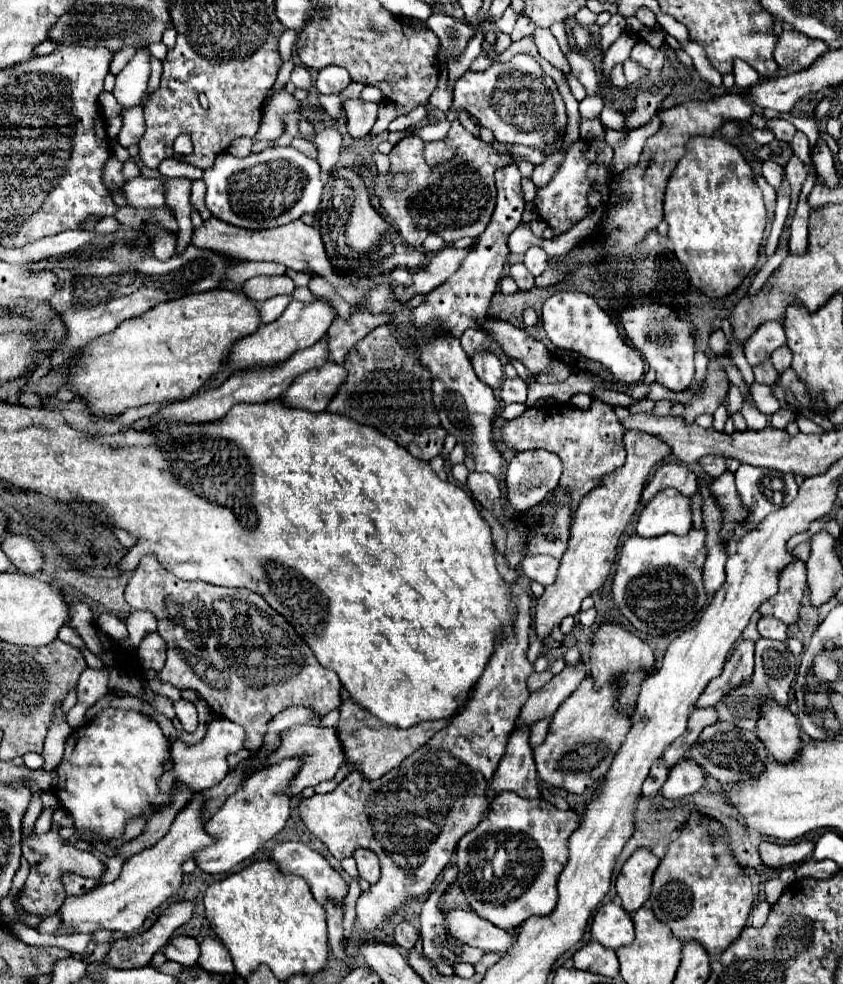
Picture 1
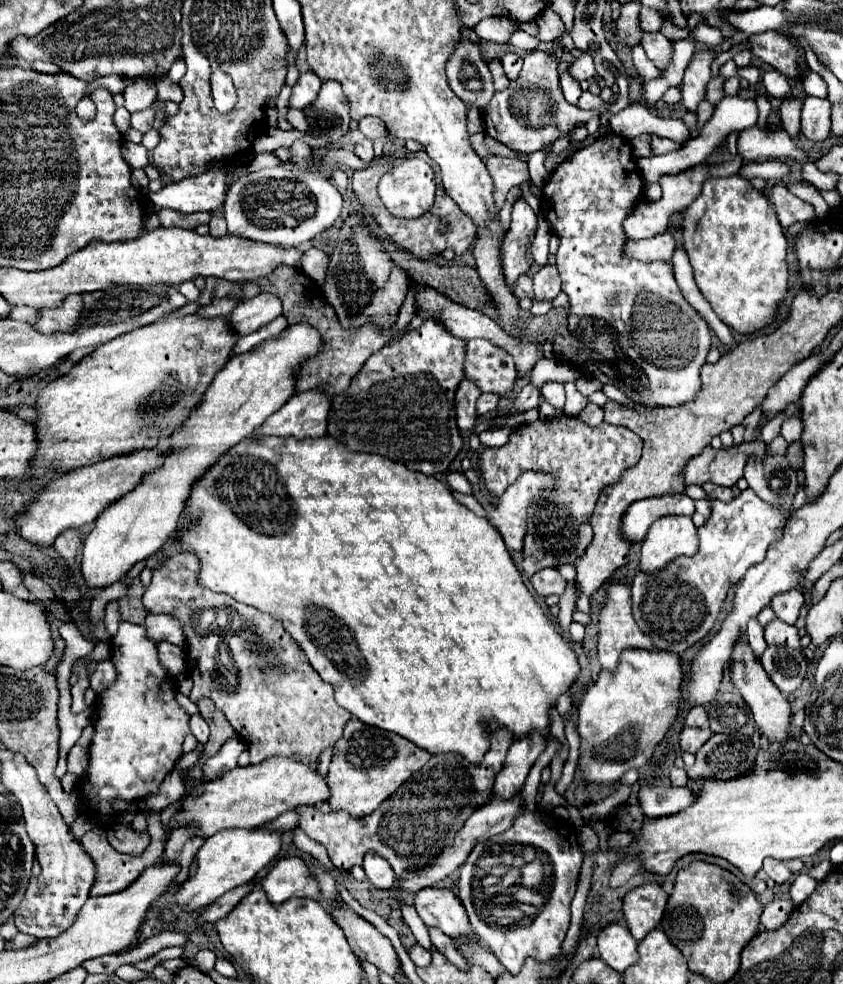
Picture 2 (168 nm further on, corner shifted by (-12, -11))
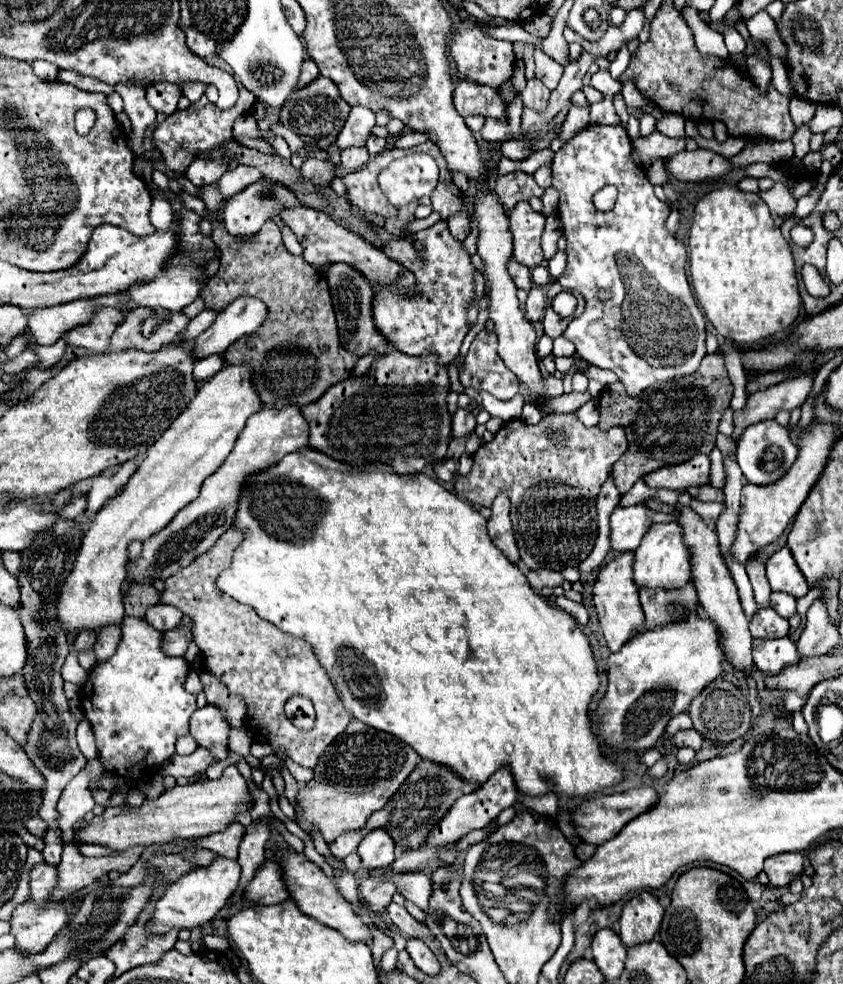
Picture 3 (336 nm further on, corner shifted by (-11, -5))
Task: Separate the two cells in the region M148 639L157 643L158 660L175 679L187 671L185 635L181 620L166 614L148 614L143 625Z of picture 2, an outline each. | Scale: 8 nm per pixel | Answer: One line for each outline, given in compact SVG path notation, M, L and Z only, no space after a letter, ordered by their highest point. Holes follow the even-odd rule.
M148 614L143 627L145 627L148 639L154 643L167 642L185 648L181 620L166 614Z
M157 643L158 660L167 669L171 678L175 679L183 671L187 671L187 652L185 648L172 643Z

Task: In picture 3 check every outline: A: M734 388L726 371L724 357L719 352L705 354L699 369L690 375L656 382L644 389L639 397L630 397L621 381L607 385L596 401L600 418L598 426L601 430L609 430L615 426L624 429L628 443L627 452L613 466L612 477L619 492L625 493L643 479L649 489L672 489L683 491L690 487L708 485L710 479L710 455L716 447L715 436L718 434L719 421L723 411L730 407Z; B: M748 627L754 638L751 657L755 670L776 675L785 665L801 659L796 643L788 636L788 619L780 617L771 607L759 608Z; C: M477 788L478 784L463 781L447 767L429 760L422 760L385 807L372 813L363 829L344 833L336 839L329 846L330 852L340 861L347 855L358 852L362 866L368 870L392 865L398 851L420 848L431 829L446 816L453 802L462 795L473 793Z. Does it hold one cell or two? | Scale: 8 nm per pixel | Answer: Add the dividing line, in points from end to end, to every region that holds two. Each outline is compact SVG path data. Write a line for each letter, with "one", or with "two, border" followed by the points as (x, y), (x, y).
A: two, border (707, 455), (698, 451), (684, 462), (656, 468), (647, 472), (642, 478)
B: two, border (787, 636), (765, 639), (754, 638)
C: two, border (358, 851), (357, 845), (359, 841), (372, 828), (384, 828), (394, 841), (397, 851)

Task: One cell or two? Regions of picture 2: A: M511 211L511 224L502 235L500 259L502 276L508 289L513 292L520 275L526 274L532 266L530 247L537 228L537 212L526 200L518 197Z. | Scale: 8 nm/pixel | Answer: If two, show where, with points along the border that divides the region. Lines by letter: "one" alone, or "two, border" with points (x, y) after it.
A: one

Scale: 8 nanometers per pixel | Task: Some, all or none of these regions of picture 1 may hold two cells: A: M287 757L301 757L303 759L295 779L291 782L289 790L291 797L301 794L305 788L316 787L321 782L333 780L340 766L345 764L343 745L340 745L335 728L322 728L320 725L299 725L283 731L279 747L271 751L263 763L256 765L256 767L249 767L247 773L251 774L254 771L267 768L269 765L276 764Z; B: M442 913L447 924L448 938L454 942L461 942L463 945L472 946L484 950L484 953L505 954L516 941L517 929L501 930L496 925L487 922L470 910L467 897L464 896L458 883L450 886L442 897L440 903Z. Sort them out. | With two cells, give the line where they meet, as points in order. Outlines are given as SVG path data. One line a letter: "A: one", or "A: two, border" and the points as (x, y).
A: one
B: two, border (442, 910), (455, 906), (470, 910)

